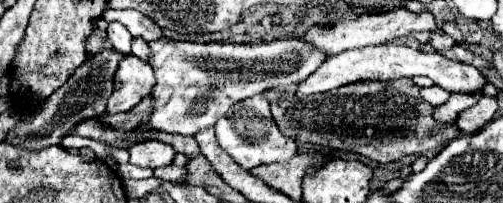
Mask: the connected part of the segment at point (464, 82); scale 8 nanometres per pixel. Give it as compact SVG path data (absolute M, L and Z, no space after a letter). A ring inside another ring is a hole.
M385 43L385 45L375 45L375 47L363 47L363 49L349 49L339 55L331 55L317 73L311 73L309 79L305 79L299 89L297 97L309 97L313 93L323 93L331 91L337 87L343 87L347 83L355 81L391 81L391 79L401 79L401 77L415 77L415 75L425 75L433 79L435 85L449 93L479 93L483 91L487 79L469 63L461 61L451 61L443 57L441 53L423 53L419 49L411 49L405 45L395 45L395 43Z

